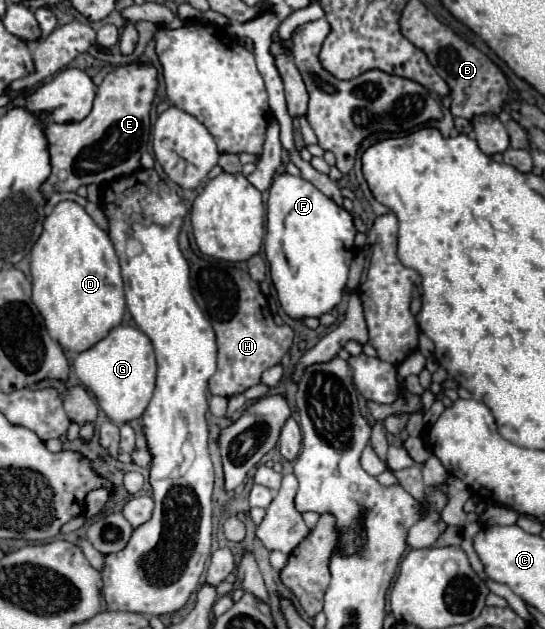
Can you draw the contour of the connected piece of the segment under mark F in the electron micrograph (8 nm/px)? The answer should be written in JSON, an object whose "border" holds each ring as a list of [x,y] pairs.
{"border":[[[282,173],[274,179],[270,187],[266,217],[268,221],[266,221],[264,251],[270,265],[270,277],[284,313],[300,321],[306,317],[320,317],[324,313],[330,313],[342,301],[348,279],[348,267],[354,257],[356,227],[352,223],[350,213],[338,207],[332,199],[328,199],[324,193],[320,193],[312,183],[304,181],[302,177]]]}

